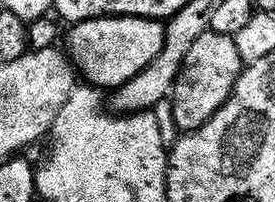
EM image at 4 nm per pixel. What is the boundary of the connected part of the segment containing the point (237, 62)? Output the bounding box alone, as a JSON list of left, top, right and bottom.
[170,29,244,131]

